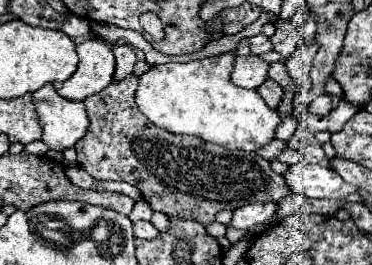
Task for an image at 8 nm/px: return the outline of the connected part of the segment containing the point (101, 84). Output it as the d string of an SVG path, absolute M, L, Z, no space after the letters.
M87 39L77 45L79 65L77 71L63 83L55 85L55 91L71 101L85 101L85 97L99 93L113 81L115 57L111 45L101 39Z

